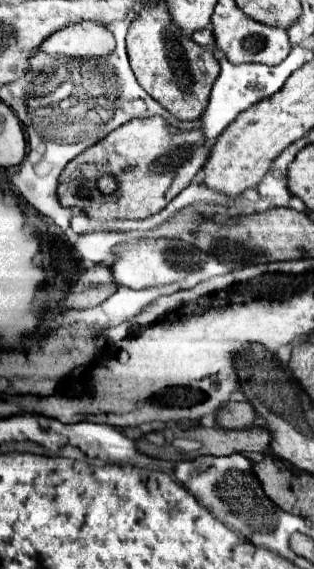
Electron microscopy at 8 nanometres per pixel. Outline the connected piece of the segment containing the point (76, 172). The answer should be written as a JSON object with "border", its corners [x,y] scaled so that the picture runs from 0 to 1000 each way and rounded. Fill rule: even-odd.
{"border":[[[513,202],[417,209],[392,223],[347,234],[309,255],[283,258],[201,301],[188,322],[188,357],[201,364],[258,364],[296,385],[462,385],[513,371],[557,343],[570,343],[653,293],[672,258],[653,255],[640,227],[576,230],[538,220]],[[322,308],[360,308],[373,315],[373,336],[328,343],[315,332],[283,332],[290,315]]]}

